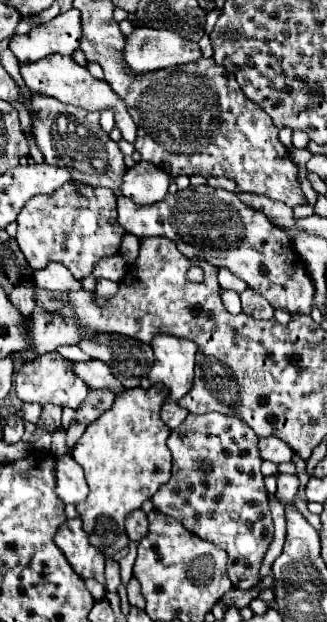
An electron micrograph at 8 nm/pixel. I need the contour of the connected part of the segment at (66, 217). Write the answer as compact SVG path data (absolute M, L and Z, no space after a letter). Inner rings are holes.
M65 184L63 188L59 188L49 196L33 196L17 216L17 224L19 224L17 244L25 254L27 262L31 264L31 268L41 270L47 268L51 262L59 262L67 270L71 270L71 274L77 280L89 276L93 272L93 266L101 258L115 256L119 252L121 238L127 234L125 228L121 228L121 224L117 222L117 194L109 188L99 188L99 186L93 188L85 184Z

